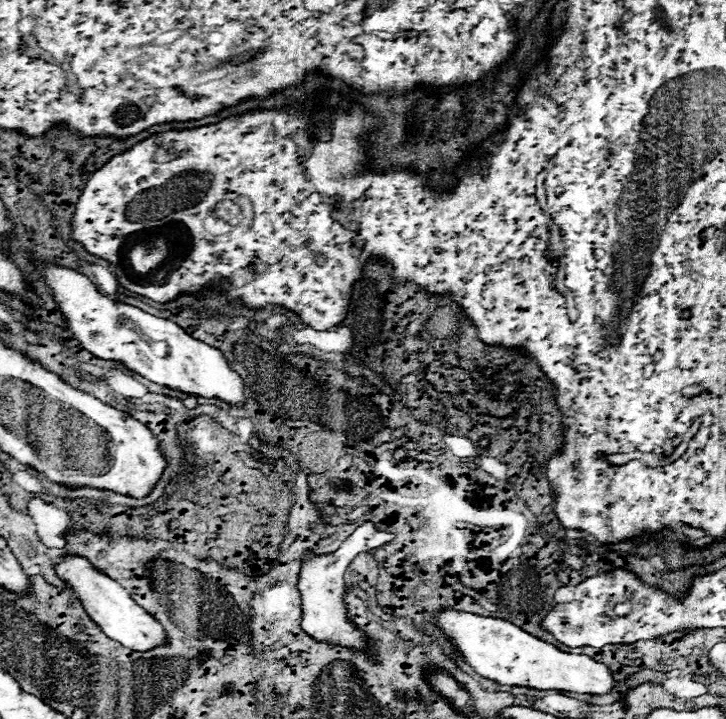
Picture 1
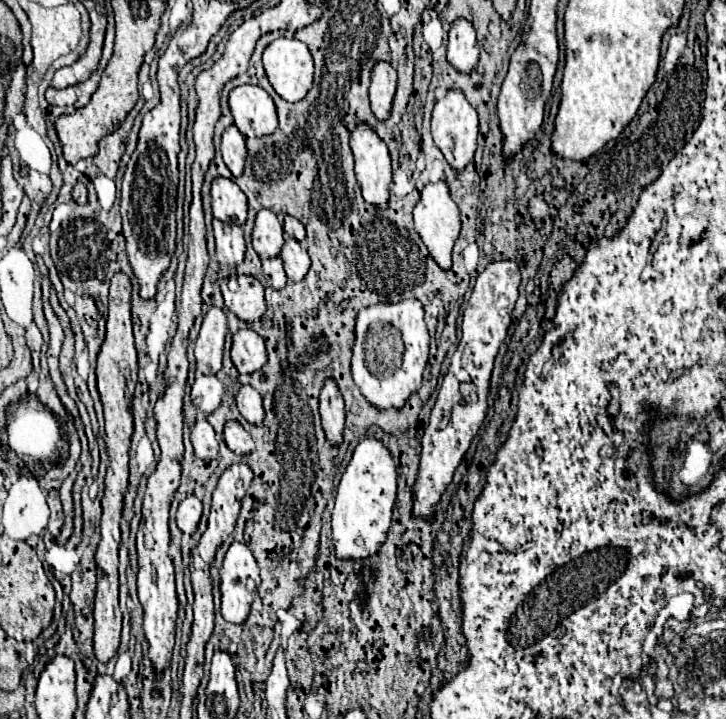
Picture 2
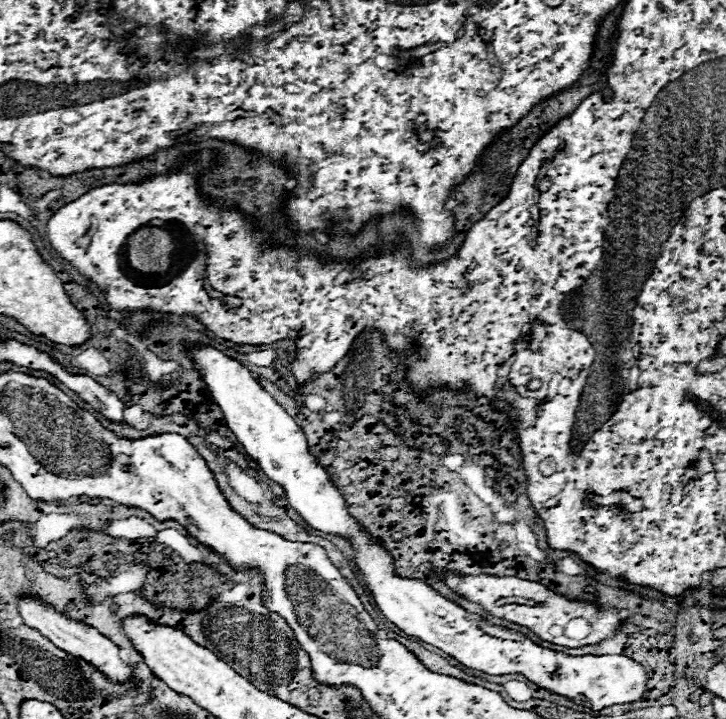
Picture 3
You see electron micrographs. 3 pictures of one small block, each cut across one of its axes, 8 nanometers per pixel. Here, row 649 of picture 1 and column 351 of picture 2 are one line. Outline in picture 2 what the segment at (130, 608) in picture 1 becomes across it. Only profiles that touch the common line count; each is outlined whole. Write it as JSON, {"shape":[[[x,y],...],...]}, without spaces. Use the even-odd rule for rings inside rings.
{"shape":[[[358,124],[350,132],[350,148],[354,154],[356,180],[362,186],[364,200],[378,208],[386,208],[392,166],[384,140],[380,140],[380,136],[376,136],[374,128],[368,128],[368,124]]]}

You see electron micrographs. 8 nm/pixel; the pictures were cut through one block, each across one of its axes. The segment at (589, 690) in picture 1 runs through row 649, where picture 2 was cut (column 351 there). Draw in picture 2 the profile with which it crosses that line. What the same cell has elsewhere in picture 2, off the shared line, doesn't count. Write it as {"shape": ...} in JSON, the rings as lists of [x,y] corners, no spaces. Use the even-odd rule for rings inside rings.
{"shape":[[[368,436],[354,448],[354,456],[336,488],[336,506],[332,510],[332,540],[338,558],[366,558],[386,540],[396,500],[396,478],[396,464],[382,440]]]}

